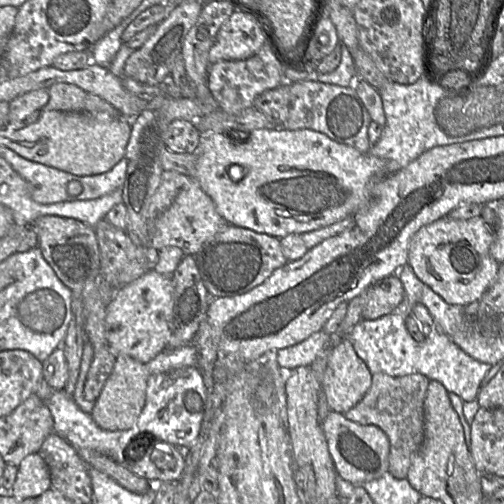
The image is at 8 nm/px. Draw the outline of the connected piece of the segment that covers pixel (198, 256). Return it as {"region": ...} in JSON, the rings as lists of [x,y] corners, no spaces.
{"region":[[[230,224],[207,240],[193,256],[202,281],[212,298],[246,293],[288,262],[279,238]]]}

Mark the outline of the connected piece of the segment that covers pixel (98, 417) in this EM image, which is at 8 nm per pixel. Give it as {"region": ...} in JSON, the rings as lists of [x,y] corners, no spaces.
{"region":[[[118,355],[112,373],[105,382],[90,413],[95,423],[107,431],[127,430],[131,428],[145,406],[149,376],[150,373],[145,364],[128,355]]]}

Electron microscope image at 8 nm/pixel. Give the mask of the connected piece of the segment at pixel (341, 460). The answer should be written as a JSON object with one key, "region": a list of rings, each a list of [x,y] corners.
{"region":[[[330,411],[321,427],[327,440],[337,474],[355,486],[377,479],[388,471],[389,439],[377,426],[361,425],[348,420],[344,414]]]}

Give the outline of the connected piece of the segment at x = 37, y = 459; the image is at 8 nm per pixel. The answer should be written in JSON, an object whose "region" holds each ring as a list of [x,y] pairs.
{"region":[[[39,453],[24,457],[18,466],[16,480],[9,492],[18,499],[33,498],[51,488],[50,471]]]}

